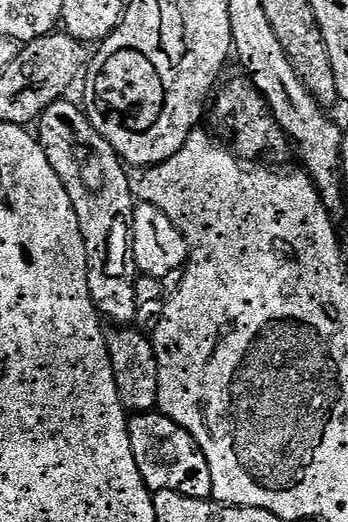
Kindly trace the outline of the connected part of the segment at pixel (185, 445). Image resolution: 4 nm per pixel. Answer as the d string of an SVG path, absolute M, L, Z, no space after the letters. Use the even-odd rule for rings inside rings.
M158 410L135 413L128 418L129 445L133 445L133 457L137 461L137 469L151 492L176 491L185 497L194 499L210 499L213 489L213 477L209 473L209 461L205 461L205 453L197 445L197 441L177 421Z

